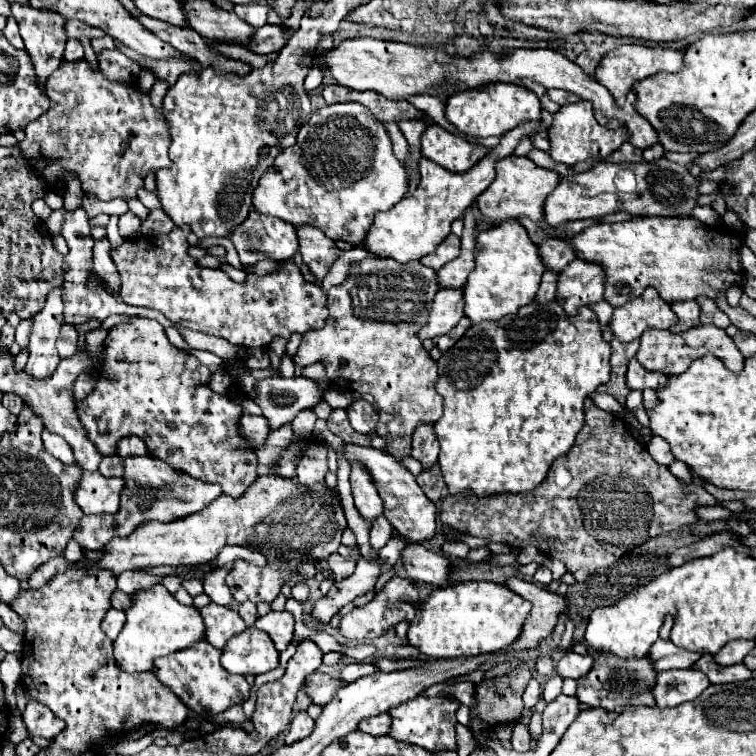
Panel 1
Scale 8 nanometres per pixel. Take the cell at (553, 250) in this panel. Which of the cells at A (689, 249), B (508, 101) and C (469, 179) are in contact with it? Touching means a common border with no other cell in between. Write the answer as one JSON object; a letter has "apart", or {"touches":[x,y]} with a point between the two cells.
{"A":{"touches":[573,246]},"B":"apart","C":"apart"}

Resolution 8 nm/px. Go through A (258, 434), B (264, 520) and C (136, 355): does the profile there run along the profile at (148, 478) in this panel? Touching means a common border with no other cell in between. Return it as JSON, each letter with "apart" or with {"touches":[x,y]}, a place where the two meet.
{"A":"apart","B":{"touches":[164,521]},"C":{"touches":[186,472]}}

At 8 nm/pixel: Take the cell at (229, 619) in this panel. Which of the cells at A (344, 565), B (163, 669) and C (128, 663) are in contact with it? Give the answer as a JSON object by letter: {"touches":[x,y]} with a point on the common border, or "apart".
{"A":"apart","B":{"touches":[212,645]},"C":{"touches":[203,623]}}

